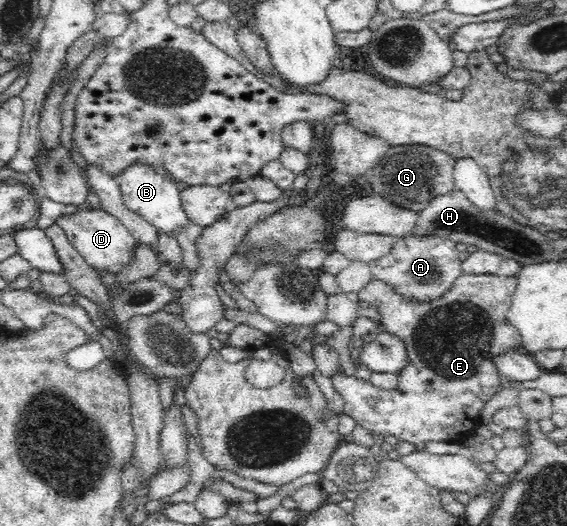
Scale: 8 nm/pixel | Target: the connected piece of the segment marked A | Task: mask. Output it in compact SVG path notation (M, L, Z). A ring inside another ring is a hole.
M410 236L395 241L391 252L368 263L373 278L391 285L411 301L430 301L440 297L462 275L462 262L456 243L439 236Z

